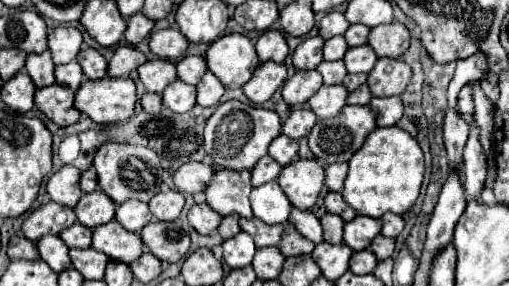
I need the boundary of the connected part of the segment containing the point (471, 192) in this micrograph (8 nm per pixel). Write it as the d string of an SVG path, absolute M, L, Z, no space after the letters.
M468 119L468 125L470 135L464 149L464 189L468 197L478 199L486 179L486 155L478 143L478 127L474 127L474 119Z

